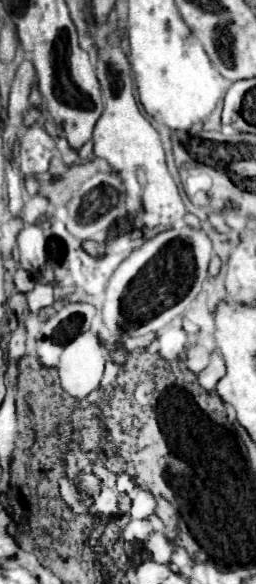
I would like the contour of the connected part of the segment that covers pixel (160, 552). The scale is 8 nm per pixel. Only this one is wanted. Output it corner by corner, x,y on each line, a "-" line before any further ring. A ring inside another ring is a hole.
157,534
155,540
153,540
153,550
149,552
149,558
155,560
155,562
161,562
161,564
167,564
171,560
171,554
173,554
173,544
163,536
163,534

